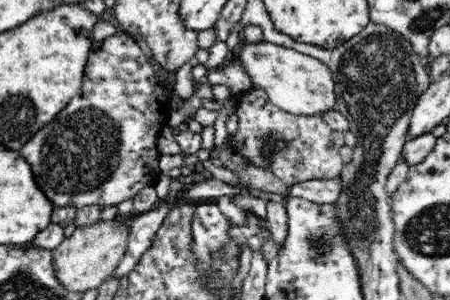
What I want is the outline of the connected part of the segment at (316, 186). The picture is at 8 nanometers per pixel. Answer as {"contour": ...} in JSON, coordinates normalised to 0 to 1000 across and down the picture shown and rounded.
{"contour":[[[756,587],[727,600],[684,600],[642,623],[642,657],[669,657],[716,683],[718,677],[742,677],[756,650],[760,607]]]}

